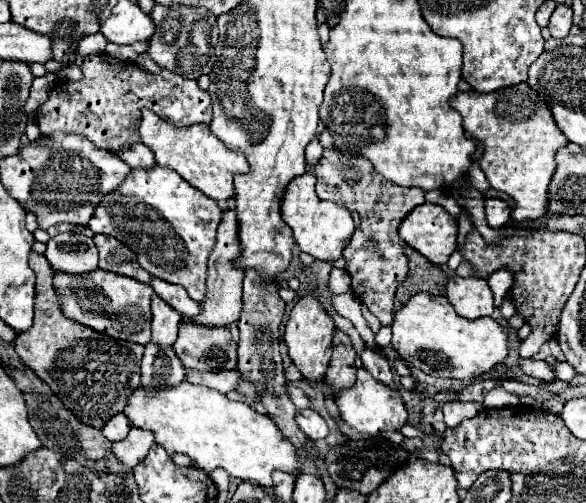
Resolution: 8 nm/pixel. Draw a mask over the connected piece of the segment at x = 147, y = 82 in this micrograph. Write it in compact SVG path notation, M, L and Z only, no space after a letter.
M88 55L82 63L84 77L80 81L58 81L44 105L36 111L36 121L42 135L68 131L86 135L96 147L118 151L124 145L138 143L140 109L147 108L174 125L210 123L212 99L196 81L184 79L168 69L148 73L136 63L118 61L110 55Z

